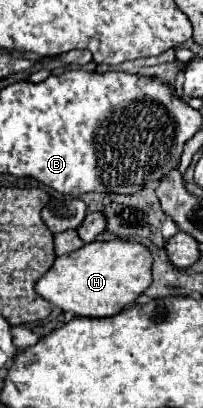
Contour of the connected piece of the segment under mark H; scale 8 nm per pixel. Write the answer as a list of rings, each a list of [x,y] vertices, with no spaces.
[[[94,240],[70,254],[58,256],[52,268],[36,282],[34,290],[52,306],[60,308],[62,312],[74,312],[76,316],[86,316],[86,318],[108,318],[118,314],[122,308],[134,304],[136,298],[150,284],[152,284],[152,254],[148,252],[146,246],[138,242],[124,242],[124,240],[114,240],[114,242]]]

